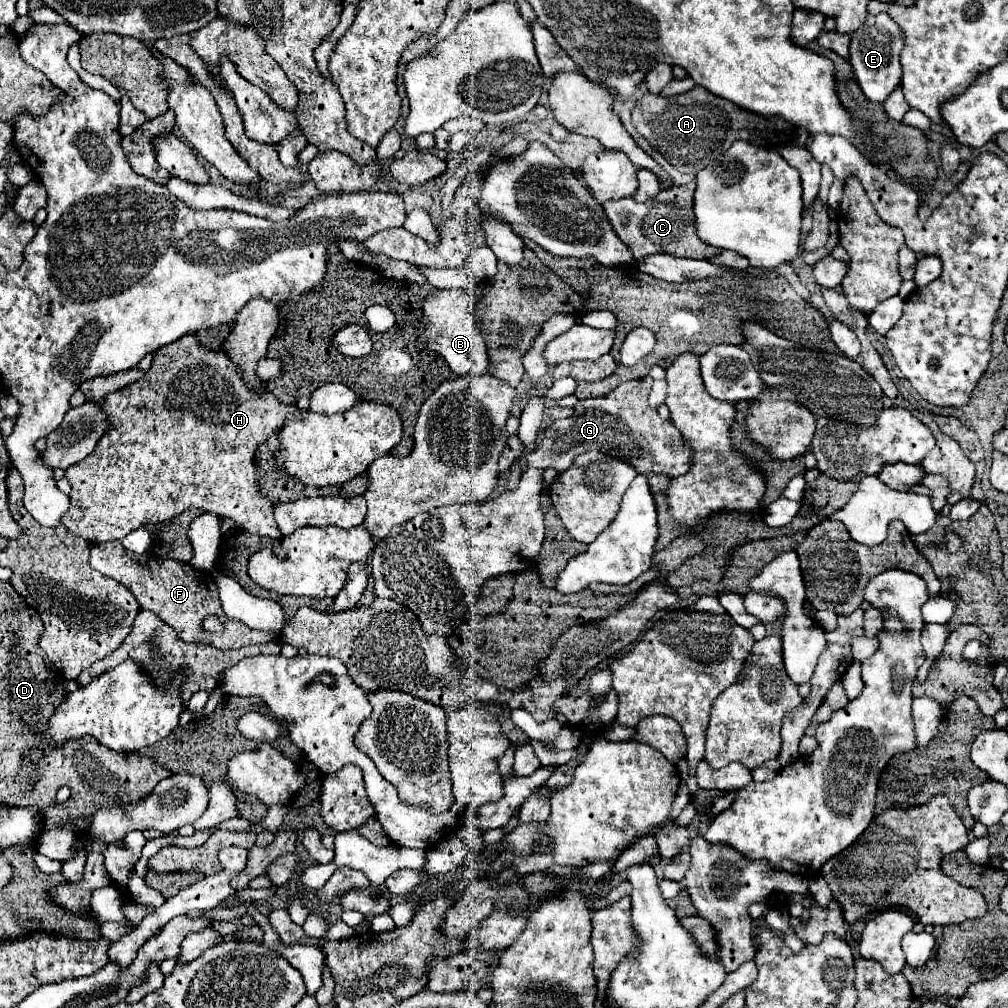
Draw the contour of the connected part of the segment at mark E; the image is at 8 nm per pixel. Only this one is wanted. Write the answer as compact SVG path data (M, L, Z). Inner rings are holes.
M887 13L869 15L867 21L859 27L859 31L855 31L851 35L849 59L851 59L851 65L853 65L855 79L861 87L861 91L863 91L863 95L869 101L883 103L889 97L889 93L899 87L899 81L901 81L899 53L901 53L901 49L903 49L901 31L899 31L897 23Z

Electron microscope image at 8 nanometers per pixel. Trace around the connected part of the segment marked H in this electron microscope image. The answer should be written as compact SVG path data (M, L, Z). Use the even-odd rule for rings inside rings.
M183 335L183 339L155 351L151 369L143 379L125 391L107 395L101 409L107 415L109 429L91 455L65 471L71 483L71 507L61 523L71 533L91 543L105 543L123 539L141 525L161 523L189 507L197 507L233 519L243 531L271 539L283 537L275 523L271 503L259 493L253 459L259 443L269 439L273 431L279 431L295 411L283 411L283 403L275 395L255 397L227 355L207 351L195 335Z

